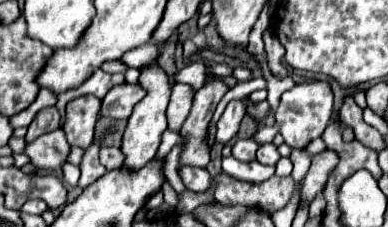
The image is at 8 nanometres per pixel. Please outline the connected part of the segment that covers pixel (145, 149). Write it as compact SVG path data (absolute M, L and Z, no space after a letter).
M153 62L153 64L147 64L147 66L141 68L139 84L145 88L147 96L133 108L133 114L127 120L127 128L125 128L123 144L121 144L121 152L125 154L123 170L129 170L129 172L141 170L157 154L157 148L159 148L161 138L163 138L163 132L167 130L167 116L165 116L165 112L167 112L167 104L169 104L169 96L171 96L169 76L159 66L159 62Z

